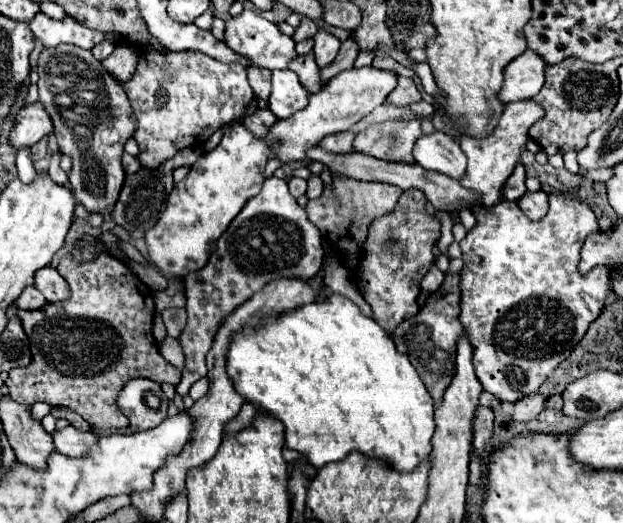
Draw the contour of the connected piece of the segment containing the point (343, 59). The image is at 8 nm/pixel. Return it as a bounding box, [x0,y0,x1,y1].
[321,36,359,84]

